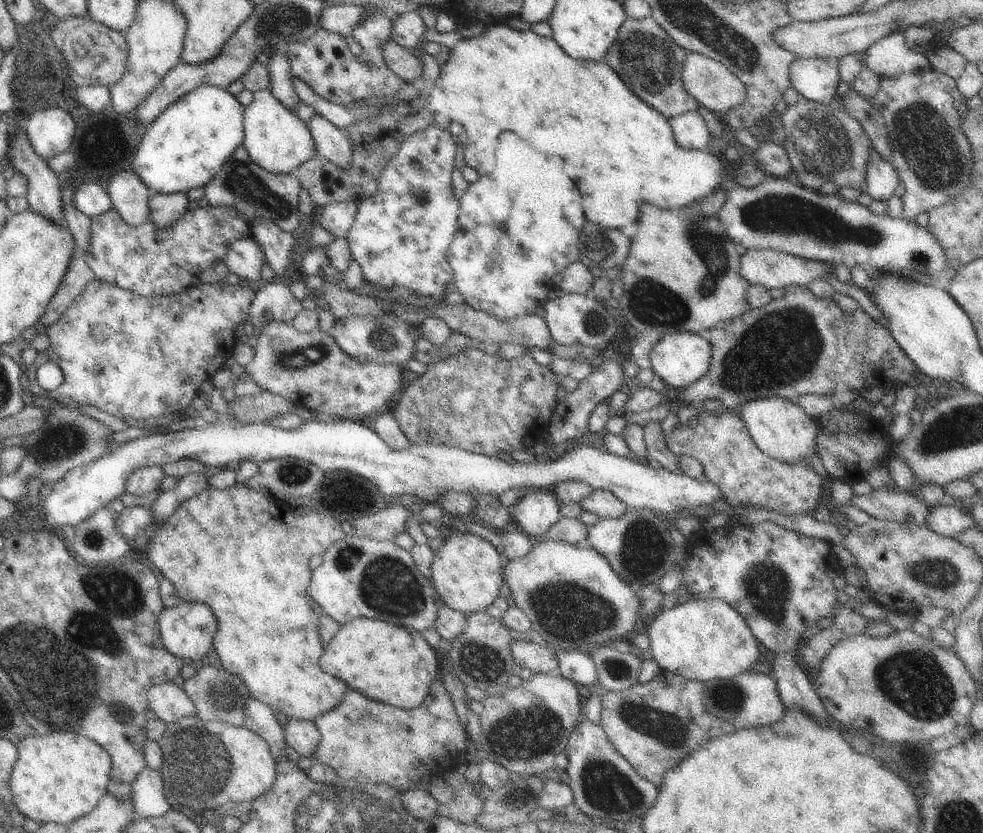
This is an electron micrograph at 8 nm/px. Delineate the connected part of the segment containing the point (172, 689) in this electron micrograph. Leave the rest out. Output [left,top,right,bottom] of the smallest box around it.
[146,682,196,726]

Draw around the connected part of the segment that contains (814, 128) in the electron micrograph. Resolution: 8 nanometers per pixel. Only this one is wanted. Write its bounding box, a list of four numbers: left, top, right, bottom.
[780,98,870,190]

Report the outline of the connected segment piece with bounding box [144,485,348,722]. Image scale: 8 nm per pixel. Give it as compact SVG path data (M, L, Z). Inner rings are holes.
M212 486L206 487L198 496L186 500L180 508L176 508L174 512L166 519L166 523L159 525L147 535L144 550L148 553L152 564L162 572L162 577L166 577L174 583L174 588L178 591L180 598L184 602L208 604L212 608L212 612L217 616L218 630L213 638L213 646L216 654L220 658L220 662L232 676L238 676L244 680L246 688L248 688L249 696L264 702L271 707L274 712L281 712L287 718L300 718L300 720L308 720L308 722L316 722L320 714L332 712L334 708L338 708L346 696L348 684L344 680L340 680L335 676L326 674L319 666L319 660L322 656L323 644L320 644L318 638L318 626L320 618L322 618L322 608L308 596L308 584L310 584L312 571L308 562L312 556L316 554L324 554L332 544L342 540L346 536L341 524L338 524L334 518L320 518L314 520L312 528L306 530L298 530L292 528L290 524L286 524L284 520L284 508L280 506L280 502L272 496L266 498L264 494L256 492L242 486L231 486L226 489L216 489Z

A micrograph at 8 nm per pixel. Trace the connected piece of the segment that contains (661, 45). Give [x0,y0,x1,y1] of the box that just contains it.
[603,16,699,120]

